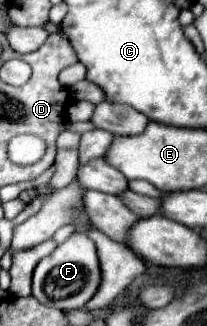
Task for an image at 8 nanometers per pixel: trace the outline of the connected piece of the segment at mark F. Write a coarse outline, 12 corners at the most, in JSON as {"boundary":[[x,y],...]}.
{"boundary":[[74,232],[34,268],[32,296],[78,310],[100,286],[96,244]]}

